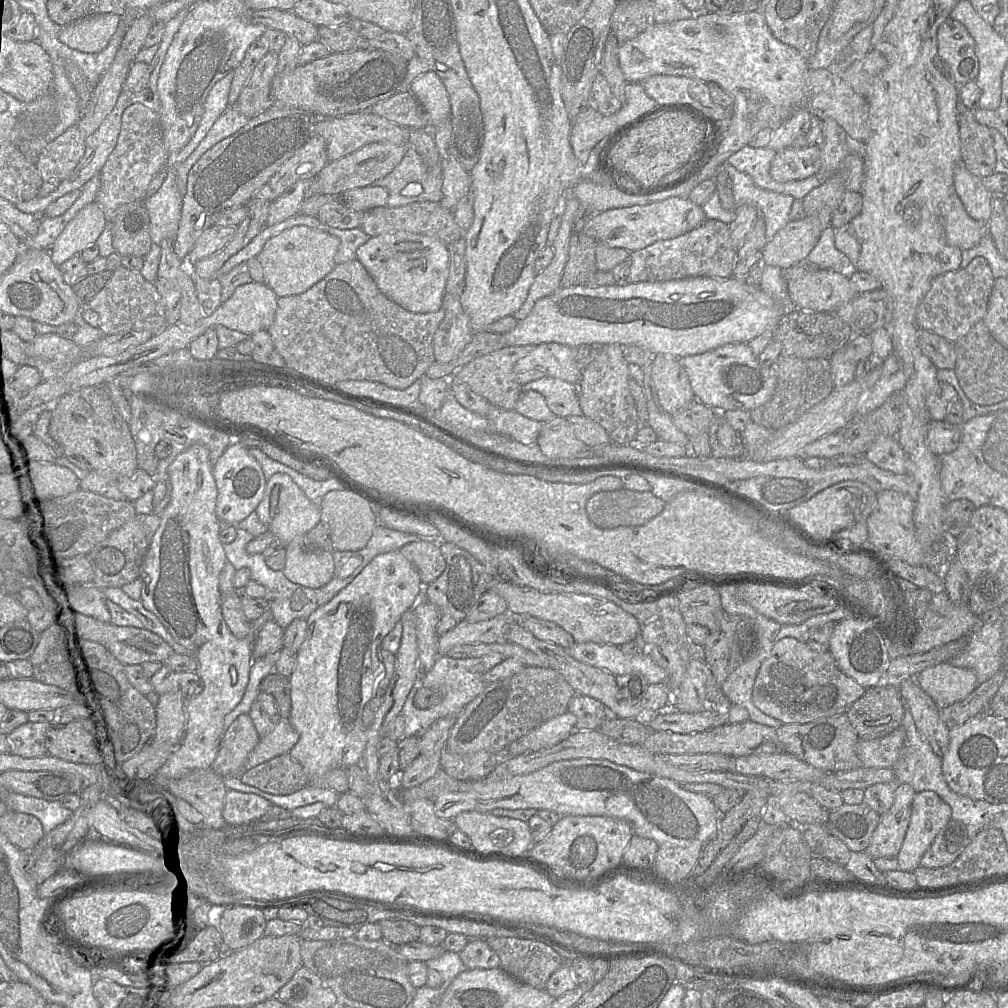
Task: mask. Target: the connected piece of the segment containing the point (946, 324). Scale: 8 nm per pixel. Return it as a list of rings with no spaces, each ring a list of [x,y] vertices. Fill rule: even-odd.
[[[983,257],[974,258],[965,268],[938,275],[917,308],[919,328],[933,332],[951,343],[957,342],[984,319],[994,281],[991,267]]]

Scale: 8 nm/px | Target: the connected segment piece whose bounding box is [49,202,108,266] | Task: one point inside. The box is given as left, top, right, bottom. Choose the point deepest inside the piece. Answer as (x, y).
(84, 229)

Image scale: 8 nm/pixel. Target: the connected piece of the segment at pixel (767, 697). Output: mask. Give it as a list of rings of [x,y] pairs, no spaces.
[[[787,637],[777,641],[762,662],[752,700],[760,711],[783,724],[805,724],[846,713],[865,690],[839,669],[829,651],[815,651],[806,642]]]

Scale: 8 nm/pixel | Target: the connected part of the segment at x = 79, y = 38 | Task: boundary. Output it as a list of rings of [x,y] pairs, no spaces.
[[[115,13],[91,15],[63,26],[59,39],[81,52],[100,52],[108,45],[121,22],[122,16]]]

